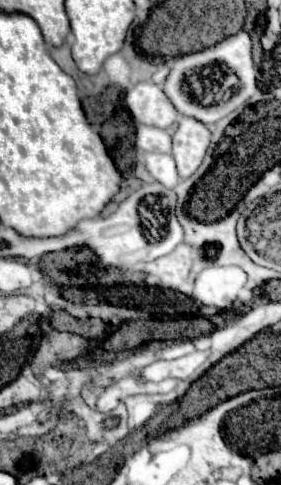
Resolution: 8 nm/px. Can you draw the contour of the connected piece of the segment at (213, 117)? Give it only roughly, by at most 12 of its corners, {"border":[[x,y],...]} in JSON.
{"border":[[238,31],[170,59],[178,115],[220,121],[258,93],[252,43]]}

